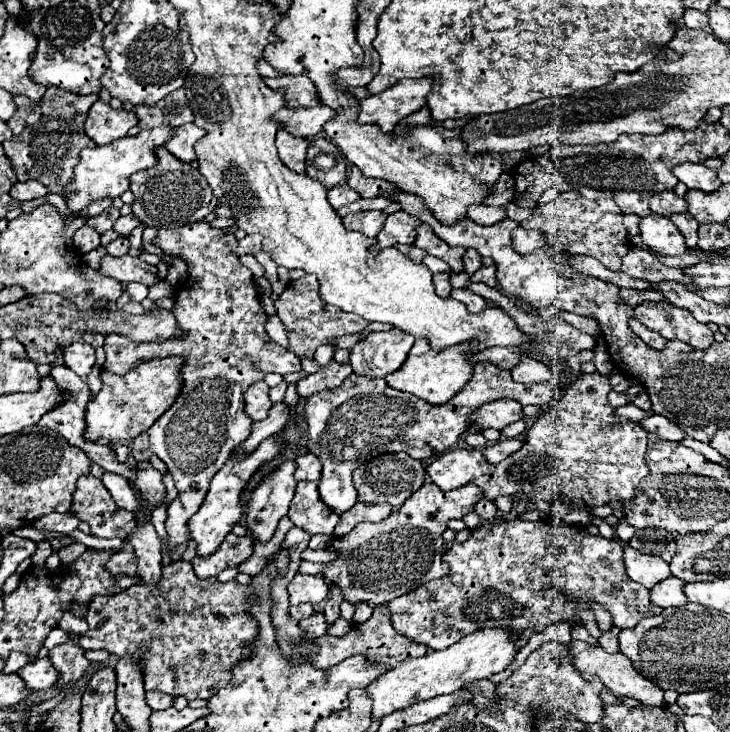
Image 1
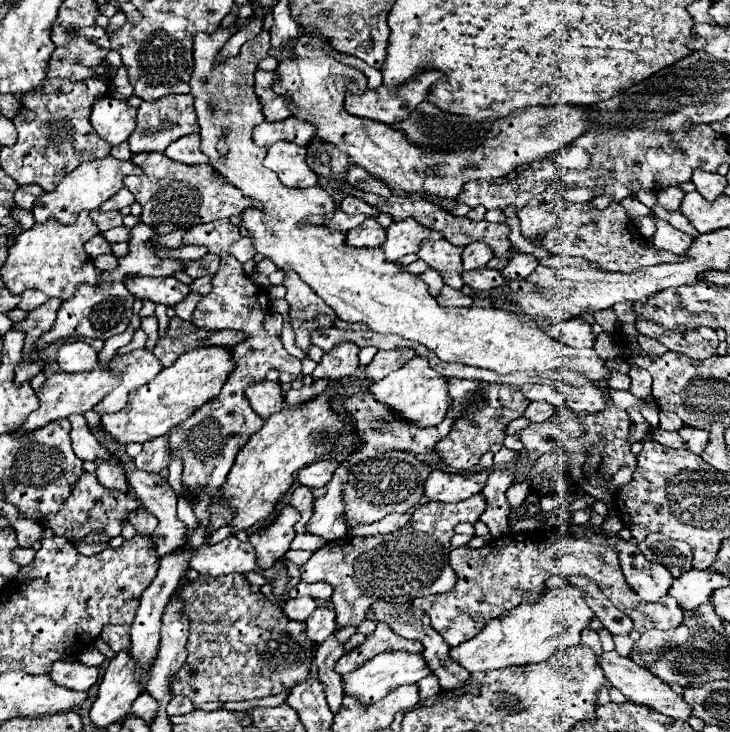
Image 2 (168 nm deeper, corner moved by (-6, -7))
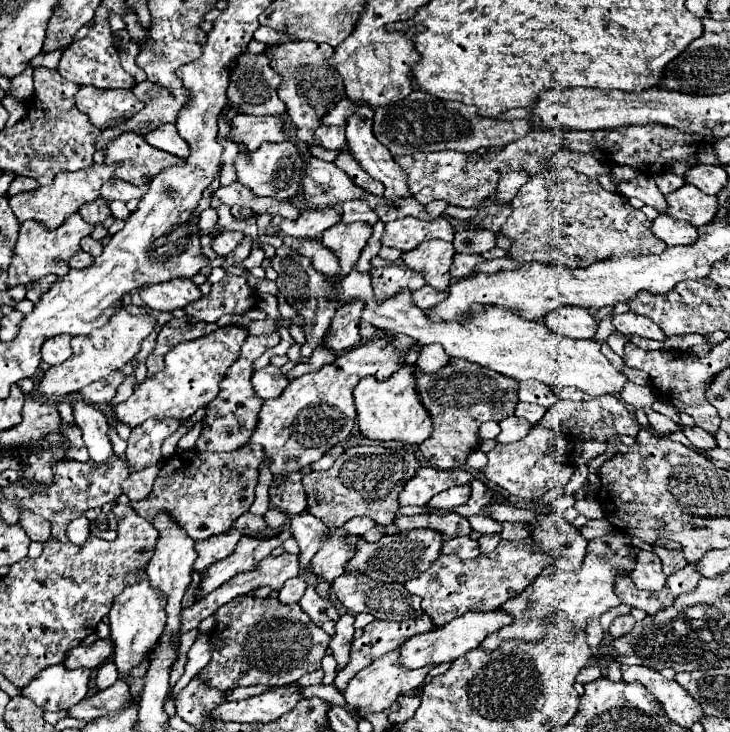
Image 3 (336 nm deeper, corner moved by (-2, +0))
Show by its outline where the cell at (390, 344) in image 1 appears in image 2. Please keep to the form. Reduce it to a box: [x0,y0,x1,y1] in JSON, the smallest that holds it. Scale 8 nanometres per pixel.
[366,348,416,382]

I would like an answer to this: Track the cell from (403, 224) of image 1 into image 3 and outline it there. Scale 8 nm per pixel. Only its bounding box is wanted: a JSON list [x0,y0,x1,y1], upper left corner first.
[382,217,456,251]

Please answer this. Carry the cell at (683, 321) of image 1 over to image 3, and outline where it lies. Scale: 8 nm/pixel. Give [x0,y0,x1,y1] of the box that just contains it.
[612,313,666,341]

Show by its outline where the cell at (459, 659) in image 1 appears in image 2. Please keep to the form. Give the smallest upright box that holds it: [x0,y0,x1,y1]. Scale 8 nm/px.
[450,584,594,674]

